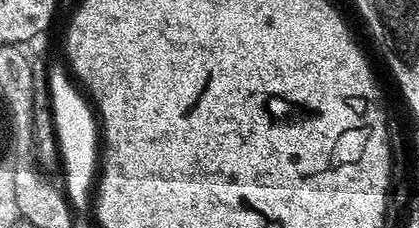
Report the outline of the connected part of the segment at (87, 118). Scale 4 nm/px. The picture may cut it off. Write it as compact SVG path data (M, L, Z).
M61 62L47 67L47 90L49 110L58 145L60 171L64 174L63 191L71 209L86 211L92 204L92 191L98 174L100 160L100 128L89 99L71 78L67 67Z

